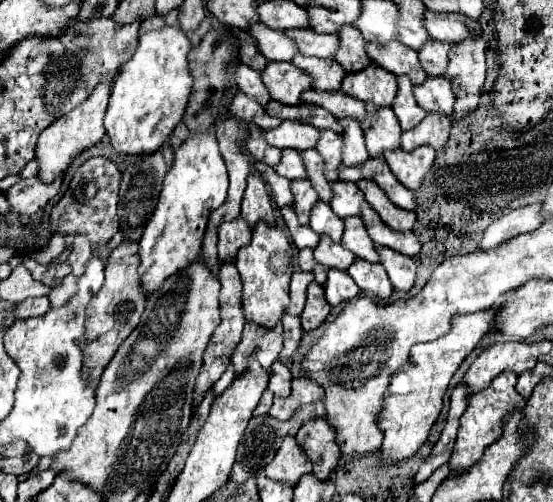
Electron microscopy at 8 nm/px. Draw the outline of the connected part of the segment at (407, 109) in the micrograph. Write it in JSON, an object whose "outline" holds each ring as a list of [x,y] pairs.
{"outline":[[[398,76],[396,80],[398,80],[398,94],[392,102],[392,110],[402,130],[412,130],[426,116],[426,112],[416,104],[412,96],[412,82],[408,82],[408,78],[404,76]]]}

